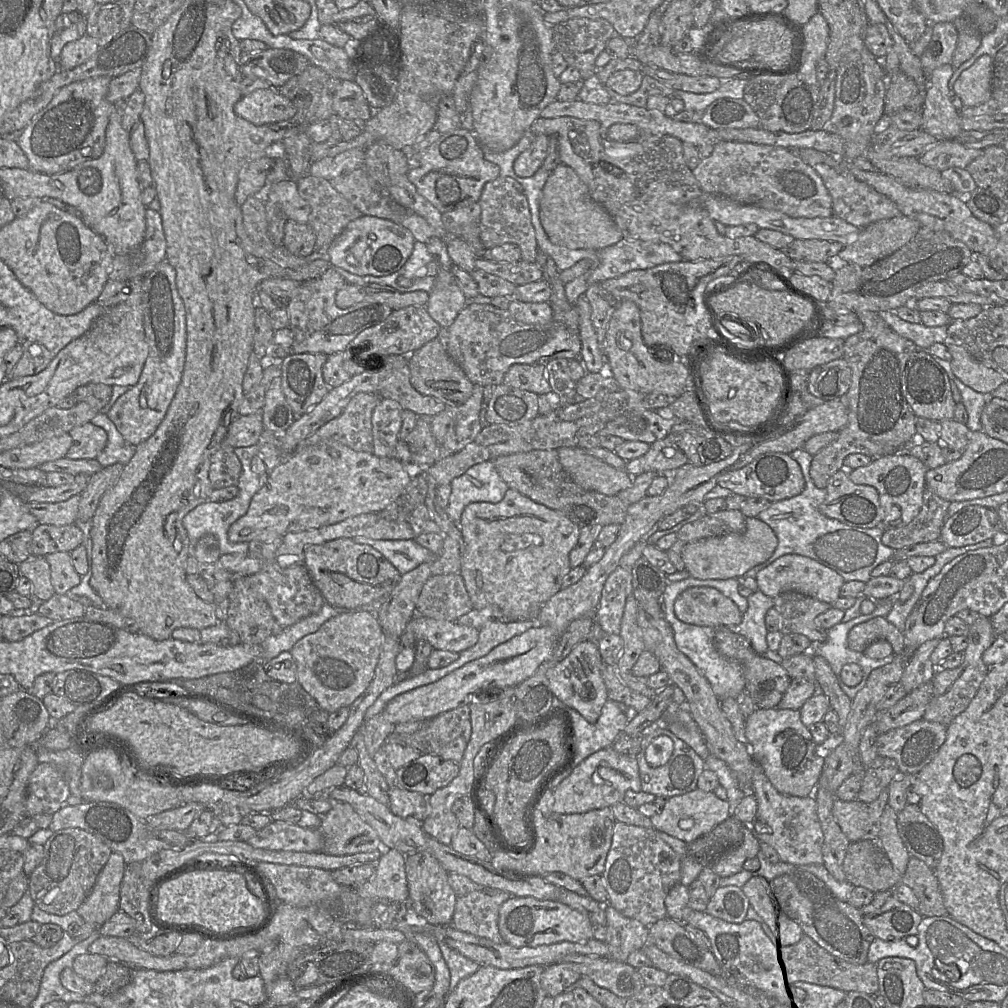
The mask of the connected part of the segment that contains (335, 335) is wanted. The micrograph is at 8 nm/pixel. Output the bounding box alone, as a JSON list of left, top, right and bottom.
[286,267,393,355]

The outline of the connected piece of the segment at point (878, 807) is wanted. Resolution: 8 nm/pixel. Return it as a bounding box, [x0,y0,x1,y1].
[833,788,889,841]

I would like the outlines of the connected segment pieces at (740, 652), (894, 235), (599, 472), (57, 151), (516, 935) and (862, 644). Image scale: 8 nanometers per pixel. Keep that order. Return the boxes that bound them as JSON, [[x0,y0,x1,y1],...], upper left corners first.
[[714,628,791,709],[838,215,921,266],[557,446,633,496],[16,78,113,174],[498,896,594,947],[847,616,904,655]]

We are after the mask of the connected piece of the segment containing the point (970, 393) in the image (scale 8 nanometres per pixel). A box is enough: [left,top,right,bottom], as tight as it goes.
[933,357,988,432]

